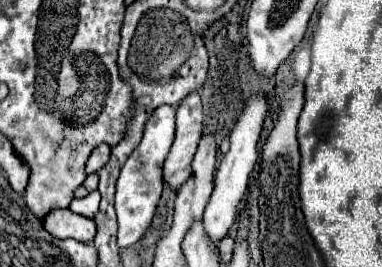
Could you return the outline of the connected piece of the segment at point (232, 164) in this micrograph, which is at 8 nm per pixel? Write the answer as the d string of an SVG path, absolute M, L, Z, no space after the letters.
M263 92L251 94L249 100L245 102L243 114L239 116L239 120L237 120L237 124L231 132L231 148L225 154L225 158L223 158L219 170L217 170L215 188L213 188L211 200L207 202L207 208L205 208L205 214L203 214L203 224L205 224L205 230L207 230L213 244L217 244L223 236L227 236L229 228L237 220L239 204L241 204L241 198L245 196L245 190L247 190L249 174L251 174L251 170L257 162L257 156L259 156L257 144L259 144L259 136L261 136L261 130L263 130L265 116L267 116L267 96Z

